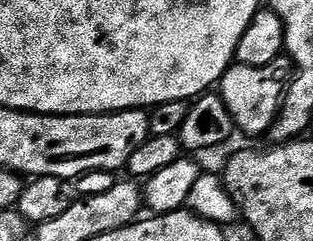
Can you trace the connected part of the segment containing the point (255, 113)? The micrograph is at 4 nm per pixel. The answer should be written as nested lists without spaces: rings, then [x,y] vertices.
[[[286,56],[273,59],[273,63],[265,67],[245,67],[233,63],[219,80],[217,96],[223,100],[225,107],[229,107],[229,115],[240,134],[248,133],[251,137],[259,137],[263,133],[264,136],[270,134],[292,77],[293,66]]]

